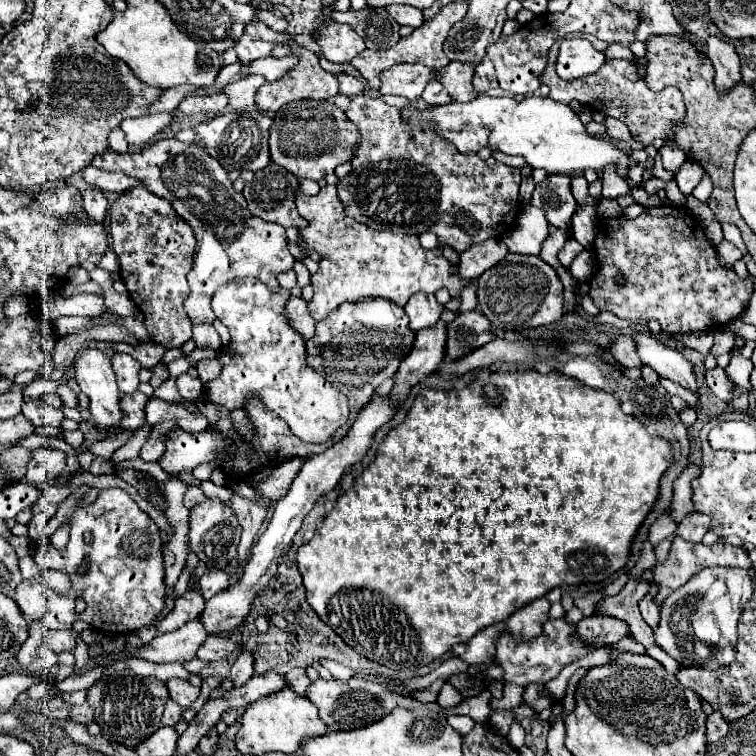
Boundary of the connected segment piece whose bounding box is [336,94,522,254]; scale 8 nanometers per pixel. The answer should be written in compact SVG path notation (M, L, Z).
M358 94L346 116L360 130L360 142L356 144L352 156L352 172L338 180L338 198L344 212L358 218L372 230L386 230L394 234L422 234L434 232L438 236L438 246L450 246L458 254L468 250L468 246L484 242L494 236L502 236L516 220L522 204L518 200L520 170L496 162L494 158L480 160L474 152L460 154L456 146L440 140L432 130L418 130L404 126L400 120L400 110L384 104L380 98Z

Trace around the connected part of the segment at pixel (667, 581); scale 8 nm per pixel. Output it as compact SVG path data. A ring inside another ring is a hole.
M674 536L672 540L672 550L666 556L664 562L656 562L652 568L652 584L658 586L658 592L654 596L654 602L658 604L658 608L666 602L666 598L680 586L684 586L684 582L688 582L694 574L698 574L700 570L708 568L708 566L740 566L744 570L752 568L752 562L748 558L748 552L730 544L714 544L714 546L704 546L704 544L692 544L682 540L680 536Z

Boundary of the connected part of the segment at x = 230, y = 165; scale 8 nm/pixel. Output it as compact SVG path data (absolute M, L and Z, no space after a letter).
M260 110L254 112L226 112L210 122L196 126L196 144L202 146L210 156L220 160L226 170L262 170L270 164L268 154L268 130L272 126L272 116Z

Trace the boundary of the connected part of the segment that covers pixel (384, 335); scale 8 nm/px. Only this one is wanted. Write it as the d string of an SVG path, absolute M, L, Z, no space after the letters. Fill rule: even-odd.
M364 298L360 302L340 306L338 310L328 314L328 318L316 324L316 334L306 342L306 362L312 370L316 370L338 390L342 390L342 394L350 402L350 420L354 420L358 410L370 402L374 390L398 370L404 356L408 356L408 350L412 350L414 338L416 332L408 326L408 314L400 306L384 298Z

